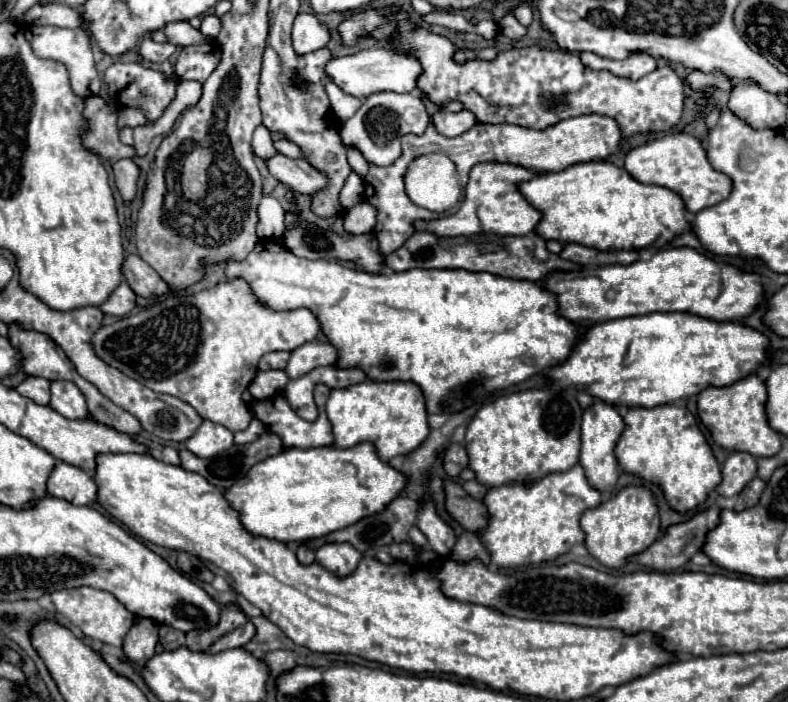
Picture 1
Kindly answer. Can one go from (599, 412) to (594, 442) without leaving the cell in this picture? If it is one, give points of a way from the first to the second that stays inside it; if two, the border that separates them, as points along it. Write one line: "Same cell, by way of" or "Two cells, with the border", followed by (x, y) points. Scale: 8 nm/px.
Same cell, by way of (609, 423), (611, 433)

